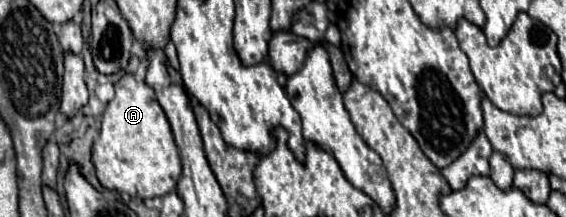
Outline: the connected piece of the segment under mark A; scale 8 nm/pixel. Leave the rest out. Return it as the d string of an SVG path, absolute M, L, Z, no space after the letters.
M123 75L115 83L115 99L111 99L103 111L101 133L99 133L99 139L93 143L91 161L95 165L99 183L111 191L129 193L131 197L147 199L147 197L163 197L175 189L177 179L181 175L179 151L173 141L169 121L167 121L161 105L157 103L153 89L145 81L137 81L133 75Z

